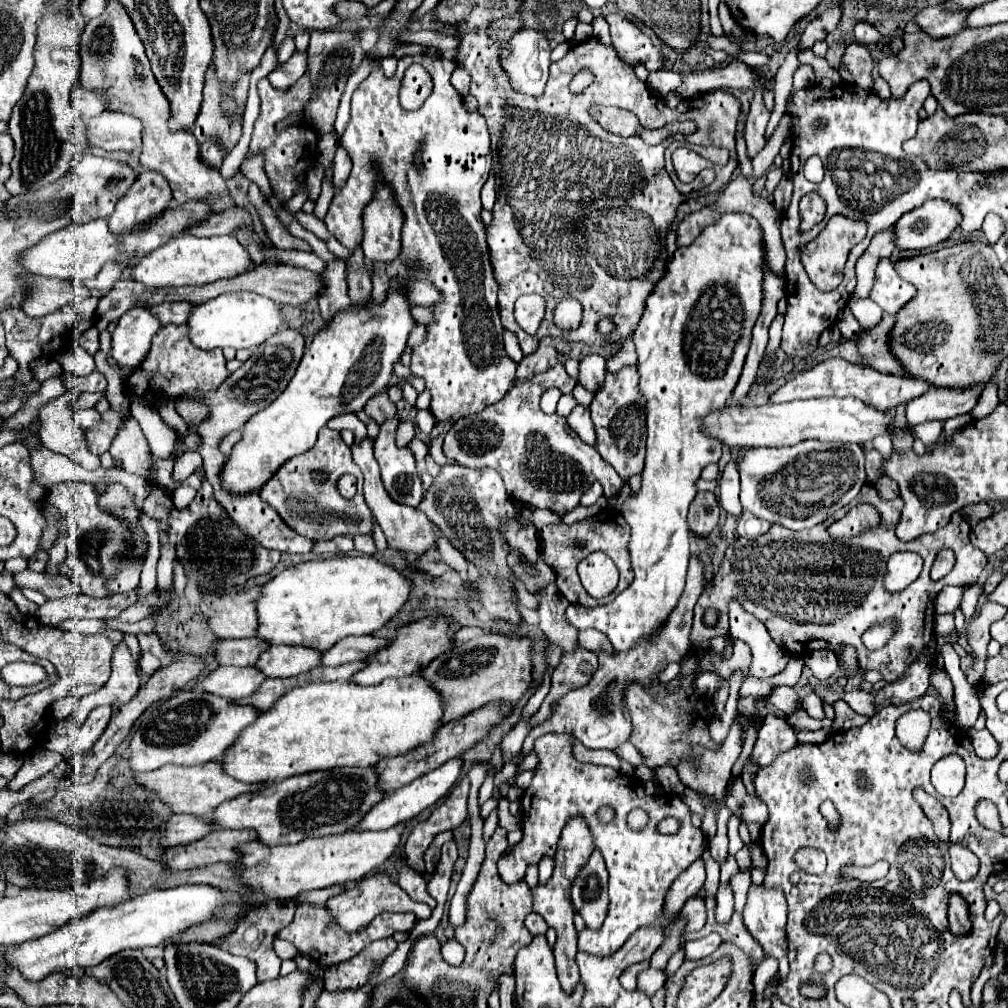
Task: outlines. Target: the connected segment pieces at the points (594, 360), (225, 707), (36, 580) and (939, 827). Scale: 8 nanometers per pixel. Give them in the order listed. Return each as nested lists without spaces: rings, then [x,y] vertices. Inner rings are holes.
[[[589,355],[579,361],[579,383],[585,389],[597,393],[603,379],[605,379],[605,359],[601,355]]]
[[[181,691],[161,701],[151,713],[143,715],[129,743],[129,767],[133,771],[155,771],[167,763],[173,765],[201,765],[217,761],[243,727],[251,725],[259,717],[257,709],[233,705],[229,699],[201,693]],[[145,755],[149,759],[145,759]]]
[[[31,569],[15,575],[17,587],[31,587],[41,593],[45,593],[47,599],[63,599],[71,595],[79,595],[81,589],[71,583],[65,575],[47,575],[47,573],[35,573]]]
[[[916,788],[913,791],[913,797],[921,804],[926,816],[932,821],[937,838],[948,842],[951,824],[948,812],[943,809],[942,804],[922,788]]]

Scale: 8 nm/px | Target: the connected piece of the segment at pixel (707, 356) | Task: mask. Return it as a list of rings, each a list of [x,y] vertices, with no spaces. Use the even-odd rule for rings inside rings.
[[[723,213],[717,221],[707,225],[689,247],[675,251],[665,277],[661,277],[649,295],[645,313],[635,329],[633,341],[637,345],[637,369],[641,375],[639,389],[647,399],[647,457],[641,473],[641,489],[631,493],[621,507],[621,515],[631,527],[627,549],[635,579],[605,607],[587,609],[569,605],[565,611],[567,621],[575,629],[593,627],[605,633],[617,651],[627,651],[643,637],[655,635],[683,593],[691,555],[687,509],[697,495],[695,483],[701,477],[703,467],[717,463],[721,457],[721,443],[707,437],[701,431],[701,423],[707,413],[725,407],[725,401],[739,381],[751,341],[751,329],[761,311],[761,261],[761,227],[757,219],[747,213]]]

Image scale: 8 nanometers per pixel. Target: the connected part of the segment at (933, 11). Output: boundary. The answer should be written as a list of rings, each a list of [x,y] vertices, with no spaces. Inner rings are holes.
[[[931,5],[927,9],[921,9],[913,21],[923,31],[929,33],[929,37],[941,39],[951,37],[965,29],[965,19],[969,11],[957,11],[957,13],[945,13],[941,5]]]

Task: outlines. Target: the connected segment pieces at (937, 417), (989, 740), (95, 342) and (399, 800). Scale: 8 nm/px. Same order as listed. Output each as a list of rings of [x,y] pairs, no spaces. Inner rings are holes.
[[[987,383],[959,389],[929,385],[929,393],[923,393],[921,397],[905,403],[907,421],[909,425],[916,426],[925,421],[947,421],[951,417],[965,415],[977,405],[985,387]]]
[[[971,729],[971,731],[969,731],[969,739],[971,739],[971,743],[973,743],[975,753],[977,753],[981,759],[989,759],[989,757],[995,757],[995,755],[997,755],[999,745],[997,745],[997,741],[993,739],[993,735],[991,735],[987,729],[983,729],[983,731]]]
[[[95,327],[87,329],[87,331],[81,335],[79,343],[81,343],[81,347],[83,347],[89,355],[95,355],[95,353],[101,349],[101,345],[99,345],[99,333],[97,333]]]
[[[449,759],[445,765],[417,777],[415,781],[411,781],[395,791],[389,791],[387,797],[383,797],[377,805],[373,805],[373,809],[369,809],[369,813],[359,821],[357,827],[353,827],[353,831],[369,831],[369,829],[385,831],[385,829],[391,829],[393,825],[399,825],[401,821],[409,821],[413,817],[417,817],[423,809],[431,807],[433,803],[443,799],[449,793],[449,789],[453,789],[459,773],[461,773],[461,759]]]

